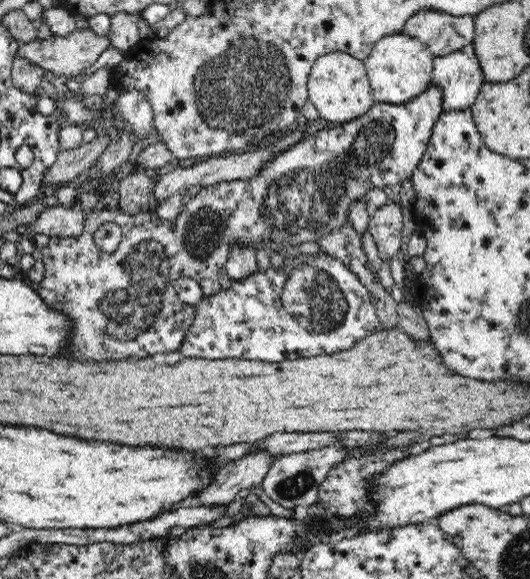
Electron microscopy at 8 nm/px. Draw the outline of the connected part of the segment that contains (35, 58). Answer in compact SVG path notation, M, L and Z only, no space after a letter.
M87 28L76 29L65 37L52 36L43 41L38 39L26 44L20 44L16 52L18 58L26 58L44 71L53 73L54 76L81 78L83 71L92 66L106 48L110 48L108 37L93 33Z

